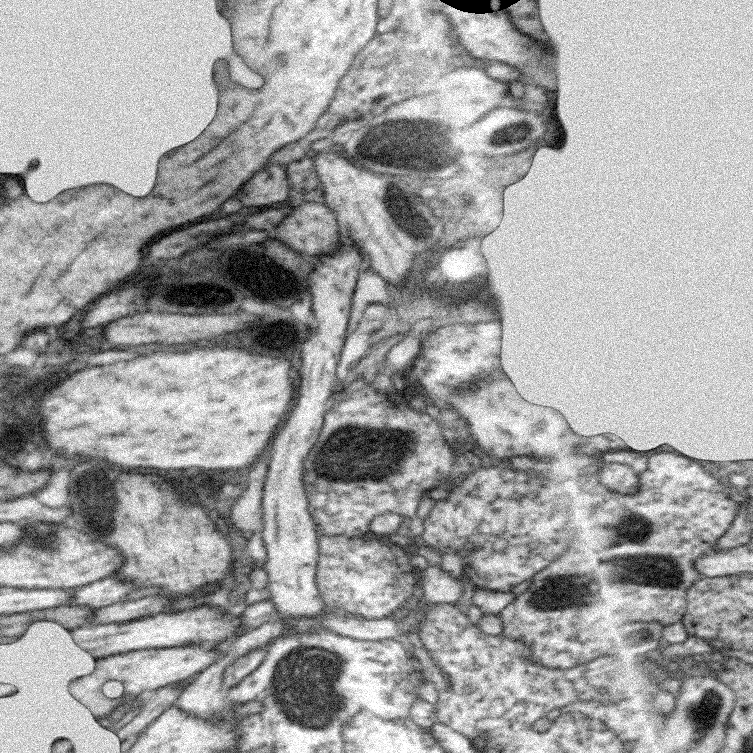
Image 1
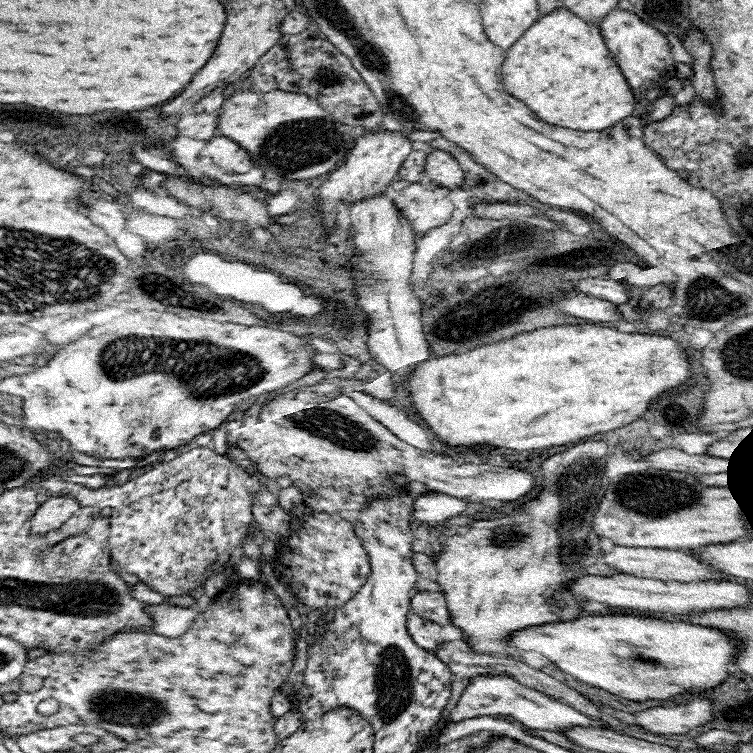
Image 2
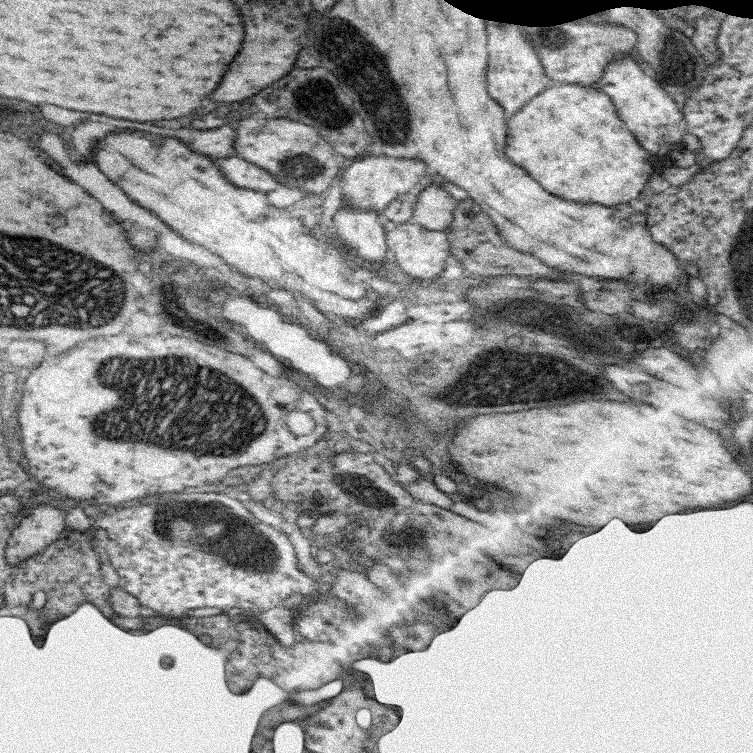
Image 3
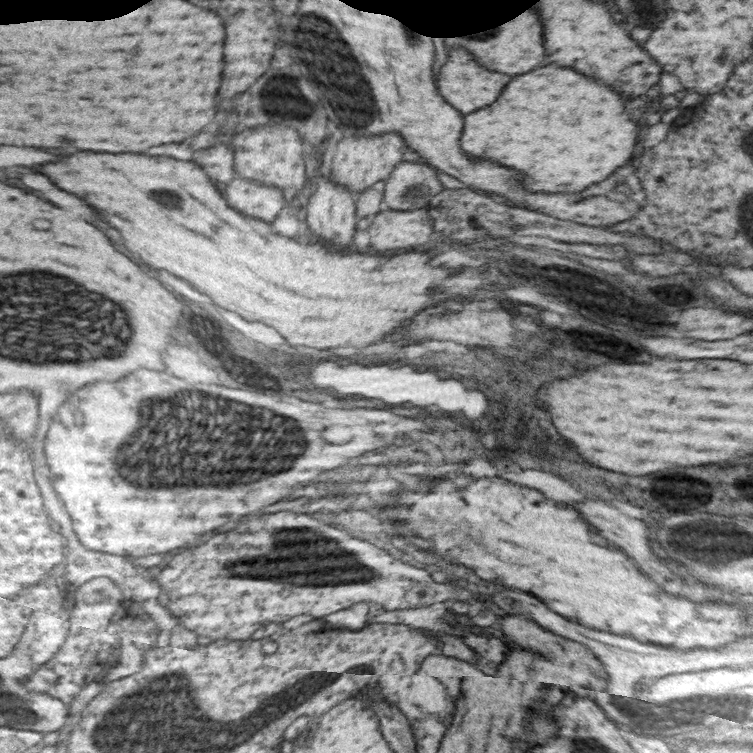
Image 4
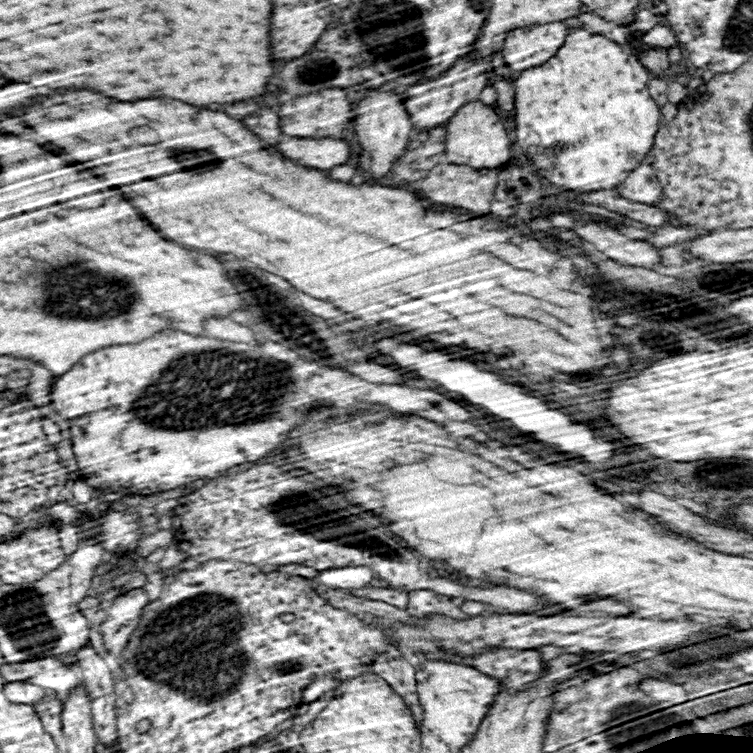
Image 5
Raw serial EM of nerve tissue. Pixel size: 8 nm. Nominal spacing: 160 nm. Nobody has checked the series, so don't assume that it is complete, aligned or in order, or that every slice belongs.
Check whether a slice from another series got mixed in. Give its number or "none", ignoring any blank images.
none

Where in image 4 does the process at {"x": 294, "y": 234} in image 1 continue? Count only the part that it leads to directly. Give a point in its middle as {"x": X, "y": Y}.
{"x": 388, "y": 230}

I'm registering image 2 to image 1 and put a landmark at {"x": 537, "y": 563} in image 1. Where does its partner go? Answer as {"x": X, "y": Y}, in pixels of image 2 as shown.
{"x": 131, "y": 565}

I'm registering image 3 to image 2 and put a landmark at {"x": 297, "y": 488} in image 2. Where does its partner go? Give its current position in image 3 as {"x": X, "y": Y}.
{"x": 309, "y": 556}

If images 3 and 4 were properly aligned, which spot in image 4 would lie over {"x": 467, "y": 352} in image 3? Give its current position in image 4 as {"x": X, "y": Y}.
{"x": 464, "y": 313}

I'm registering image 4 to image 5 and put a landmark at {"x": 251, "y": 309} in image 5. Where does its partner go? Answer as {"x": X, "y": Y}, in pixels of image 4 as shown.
{"x": 235, "y": 362}

